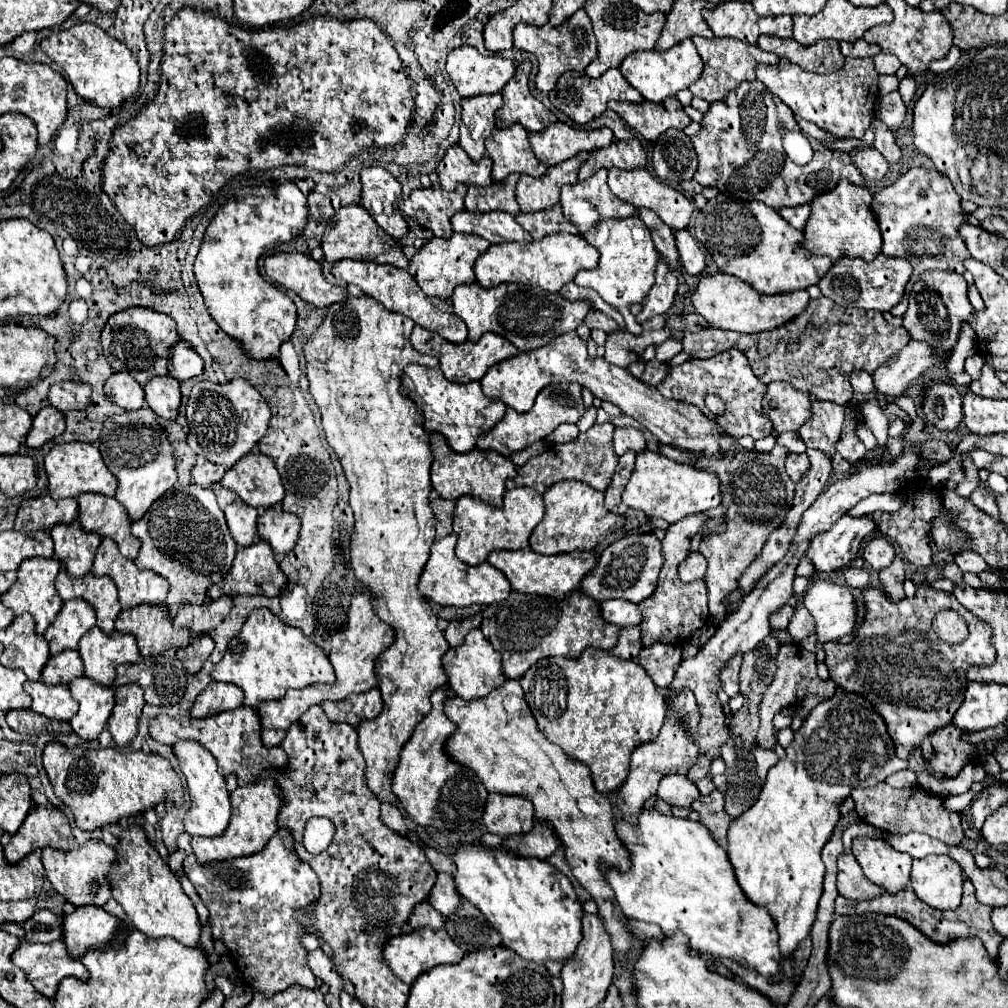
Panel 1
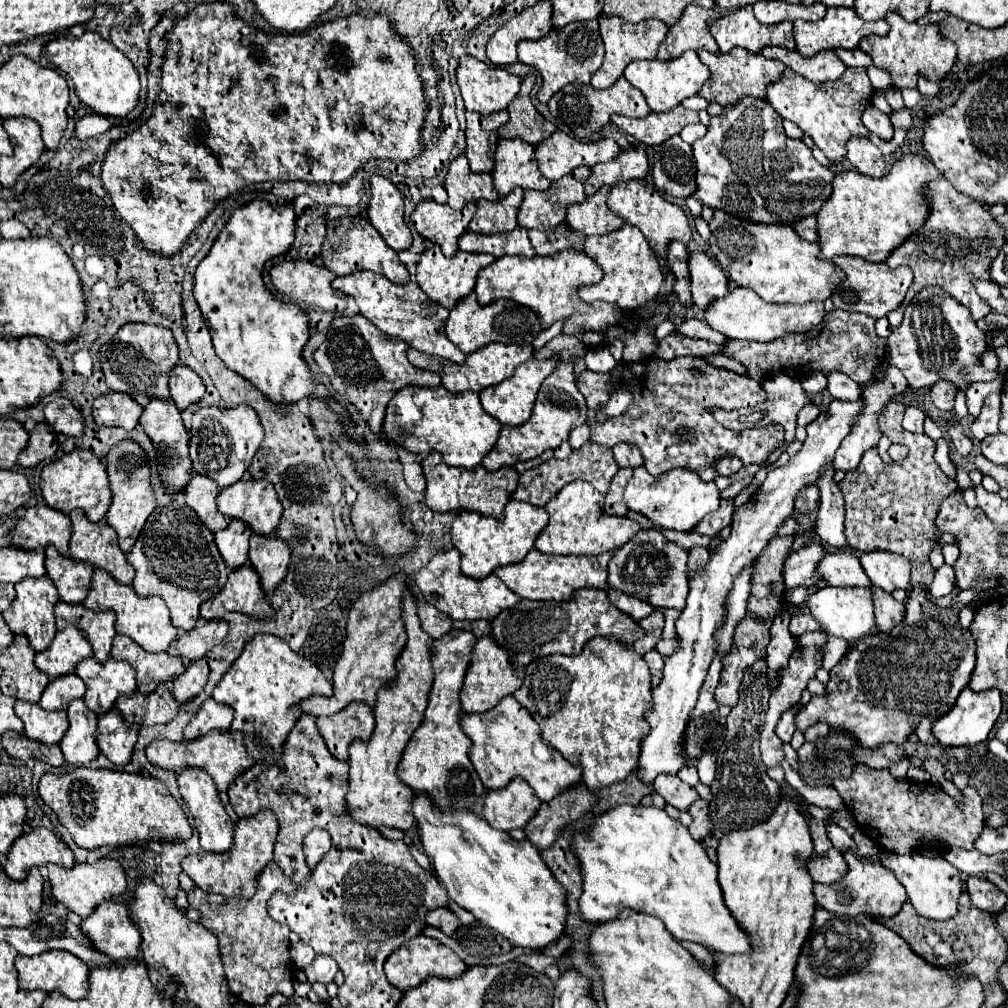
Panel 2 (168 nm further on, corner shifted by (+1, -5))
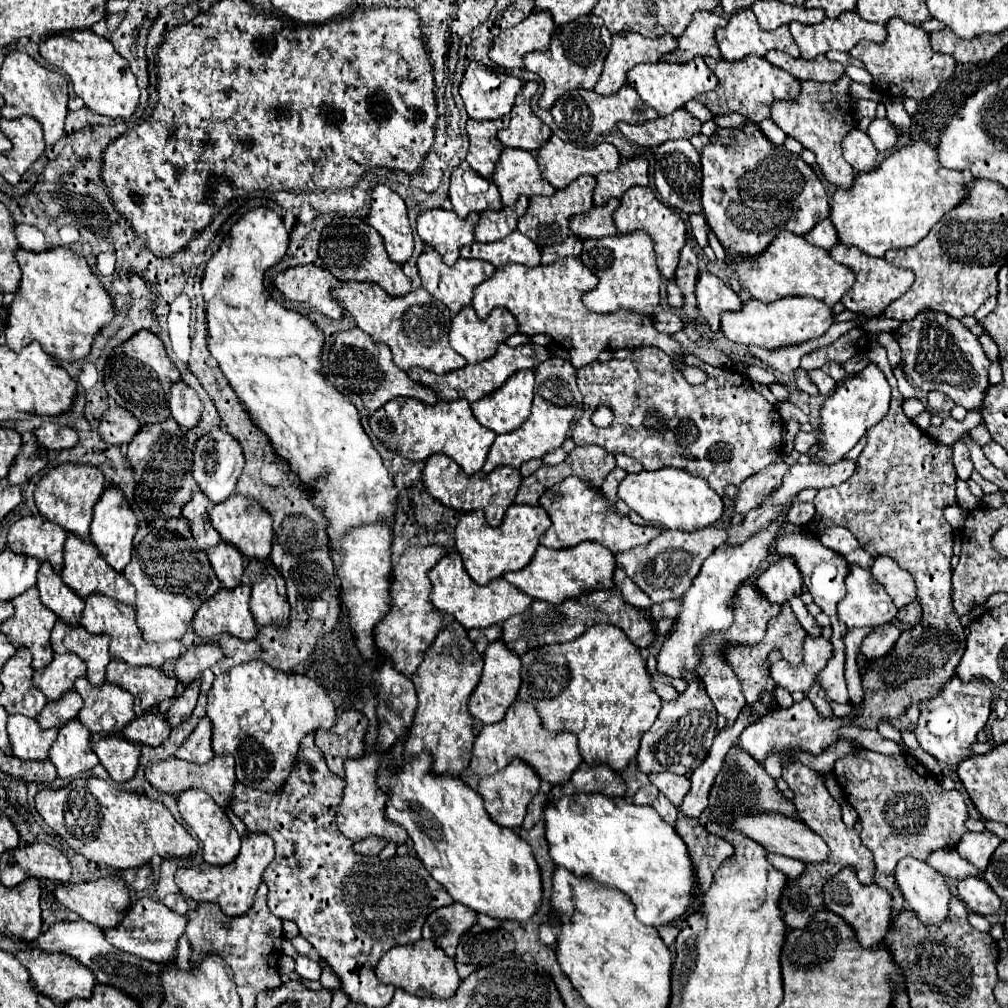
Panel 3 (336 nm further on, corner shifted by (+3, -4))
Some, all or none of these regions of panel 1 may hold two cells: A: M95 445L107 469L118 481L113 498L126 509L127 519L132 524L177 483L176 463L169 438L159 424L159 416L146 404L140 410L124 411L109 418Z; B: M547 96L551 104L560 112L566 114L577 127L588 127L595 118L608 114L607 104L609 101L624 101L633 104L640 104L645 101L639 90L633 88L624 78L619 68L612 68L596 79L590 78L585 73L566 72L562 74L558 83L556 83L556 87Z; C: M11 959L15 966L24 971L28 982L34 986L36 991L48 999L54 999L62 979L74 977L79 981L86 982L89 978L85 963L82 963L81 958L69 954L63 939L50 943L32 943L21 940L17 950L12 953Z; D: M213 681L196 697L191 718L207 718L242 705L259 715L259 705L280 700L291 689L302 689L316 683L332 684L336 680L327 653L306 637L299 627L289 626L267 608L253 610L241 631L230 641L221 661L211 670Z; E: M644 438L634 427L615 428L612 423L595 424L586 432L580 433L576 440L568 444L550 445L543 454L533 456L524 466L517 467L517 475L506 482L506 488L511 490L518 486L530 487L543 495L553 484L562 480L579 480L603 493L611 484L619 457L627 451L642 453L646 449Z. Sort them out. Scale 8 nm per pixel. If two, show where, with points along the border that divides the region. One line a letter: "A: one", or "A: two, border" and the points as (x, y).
A: one
B: one
C: one
D: two, border (213, 681), (235, 685), (242, 692), (243, 704)
E: two, border (615, 428), (612, 432), (612, 447), (618, 457)

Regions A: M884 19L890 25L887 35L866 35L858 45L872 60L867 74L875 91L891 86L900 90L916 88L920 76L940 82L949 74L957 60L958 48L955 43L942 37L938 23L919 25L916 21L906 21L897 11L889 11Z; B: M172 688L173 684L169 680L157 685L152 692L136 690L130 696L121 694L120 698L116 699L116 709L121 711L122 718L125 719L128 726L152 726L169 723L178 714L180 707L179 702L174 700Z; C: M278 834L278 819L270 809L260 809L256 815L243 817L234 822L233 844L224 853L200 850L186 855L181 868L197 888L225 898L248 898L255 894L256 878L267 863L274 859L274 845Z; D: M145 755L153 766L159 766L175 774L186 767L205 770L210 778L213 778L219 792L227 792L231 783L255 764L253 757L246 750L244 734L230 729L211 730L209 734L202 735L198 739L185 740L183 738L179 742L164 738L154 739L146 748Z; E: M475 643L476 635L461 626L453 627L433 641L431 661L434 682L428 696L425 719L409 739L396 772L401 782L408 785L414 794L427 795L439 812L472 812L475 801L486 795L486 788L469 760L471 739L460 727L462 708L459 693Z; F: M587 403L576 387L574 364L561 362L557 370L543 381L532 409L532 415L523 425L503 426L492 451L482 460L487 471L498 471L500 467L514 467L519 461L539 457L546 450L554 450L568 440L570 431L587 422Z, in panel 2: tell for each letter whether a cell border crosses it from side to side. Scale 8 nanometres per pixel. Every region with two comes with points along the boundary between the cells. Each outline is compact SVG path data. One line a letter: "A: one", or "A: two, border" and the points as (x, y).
A: two, border (872, 65), (885, 67), (890, 72), (892, 85)
B: one
C: one
D: one
E: one
F: one

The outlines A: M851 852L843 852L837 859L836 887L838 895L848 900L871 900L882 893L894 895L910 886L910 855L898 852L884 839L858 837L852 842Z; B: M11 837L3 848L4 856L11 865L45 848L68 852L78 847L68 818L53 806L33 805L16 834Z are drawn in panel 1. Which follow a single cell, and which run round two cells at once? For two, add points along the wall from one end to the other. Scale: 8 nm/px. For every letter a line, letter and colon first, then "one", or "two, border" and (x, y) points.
A: two, border (850, 853), (854, 856), (862, 872), (883, 892)
B: one

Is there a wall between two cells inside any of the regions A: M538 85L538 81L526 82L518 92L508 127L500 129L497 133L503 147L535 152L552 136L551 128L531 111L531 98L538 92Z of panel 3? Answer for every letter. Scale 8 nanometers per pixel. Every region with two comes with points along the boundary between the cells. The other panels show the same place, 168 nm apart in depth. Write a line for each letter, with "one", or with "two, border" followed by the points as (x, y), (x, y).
A: one

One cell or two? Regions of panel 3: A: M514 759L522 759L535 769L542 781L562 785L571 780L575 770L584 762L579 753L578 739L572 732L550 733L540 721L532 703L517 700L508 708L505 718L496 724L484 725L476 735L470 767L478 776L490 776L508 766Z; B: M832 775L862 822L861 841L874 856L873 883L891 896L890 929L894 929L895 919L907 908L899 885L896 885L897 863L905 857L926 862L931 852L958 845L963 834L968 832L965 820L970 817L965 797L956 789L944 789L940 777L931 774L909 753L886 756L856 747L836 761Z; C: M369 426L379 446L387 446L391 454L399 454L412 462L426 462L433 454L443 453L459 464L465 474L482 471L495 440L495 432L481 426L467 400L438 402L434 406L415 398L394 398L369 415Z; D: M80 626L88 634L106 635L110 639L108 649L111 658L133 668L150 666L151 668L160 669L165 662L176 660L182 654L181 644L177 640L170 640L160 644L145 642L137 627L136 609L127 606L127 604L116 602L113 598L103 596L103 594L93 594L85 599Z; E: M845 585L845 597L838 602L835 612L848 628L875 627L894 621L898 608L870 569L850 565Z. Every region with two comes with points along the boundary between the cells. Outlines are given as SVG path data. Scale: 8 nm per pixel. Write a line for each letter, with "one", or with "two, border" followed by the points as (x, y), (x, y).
A: one
B: one
C: one
D: one
E: one

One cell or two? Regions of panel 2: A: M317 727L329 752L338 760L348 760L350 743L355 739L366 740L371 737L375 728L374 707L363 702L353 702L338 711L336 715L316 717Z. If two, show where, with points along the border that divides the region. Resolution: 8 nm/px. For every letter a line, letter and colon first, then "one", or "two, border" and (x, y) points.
A: one

